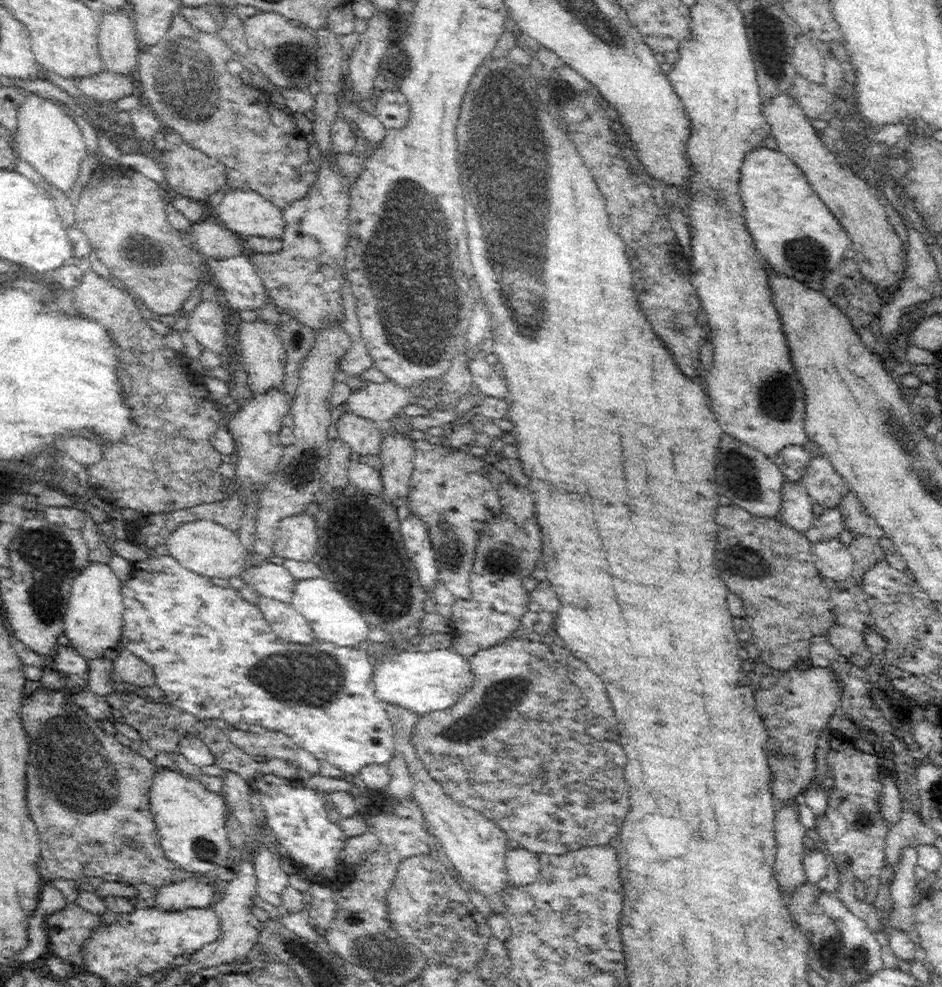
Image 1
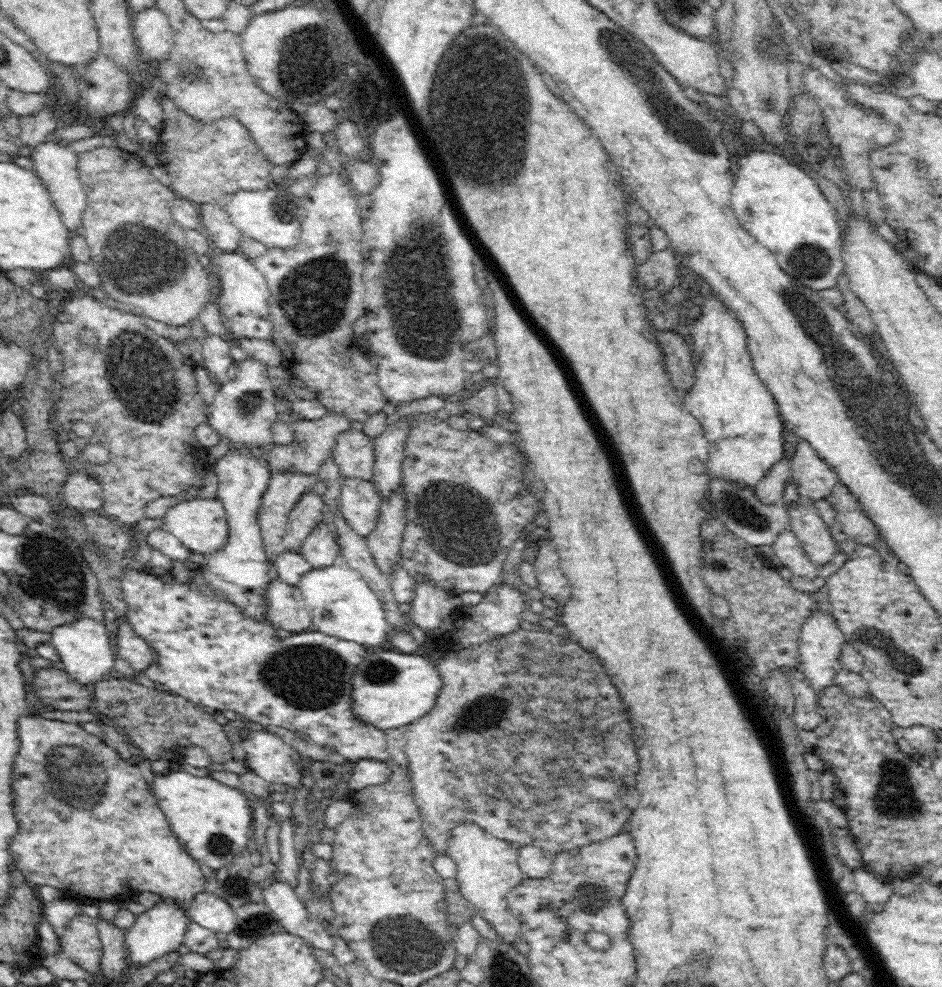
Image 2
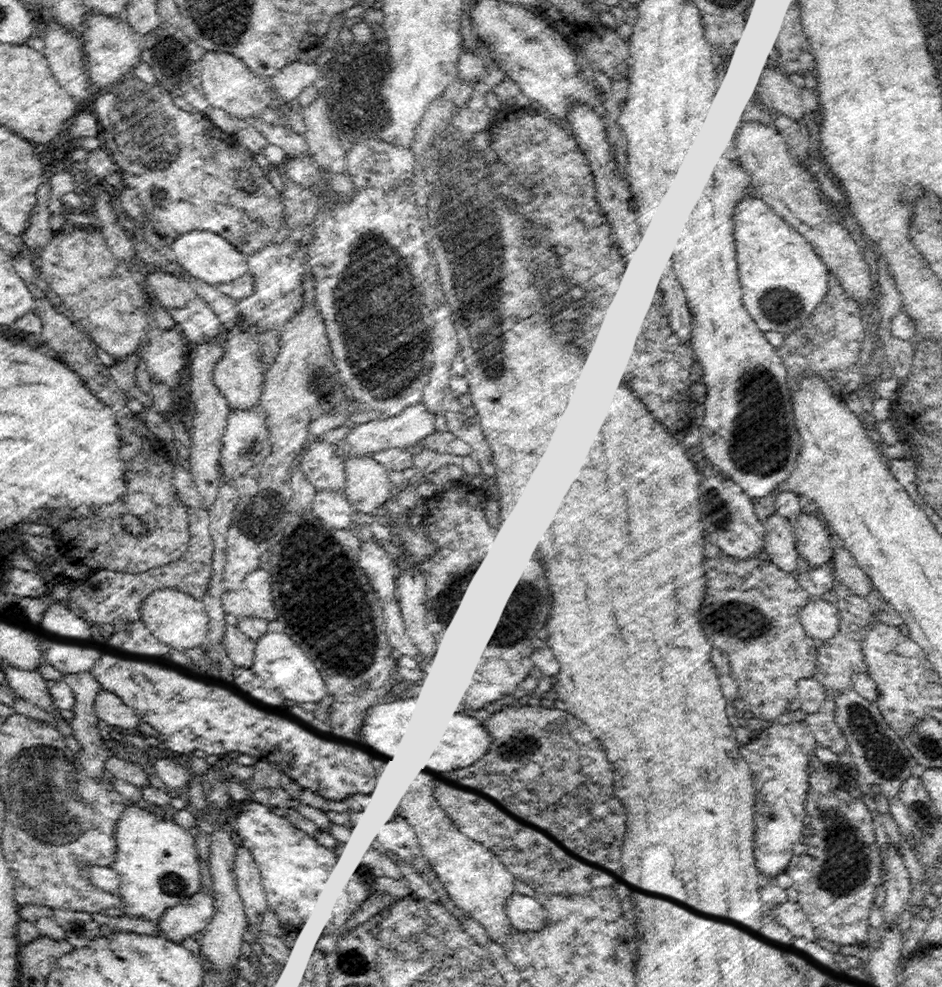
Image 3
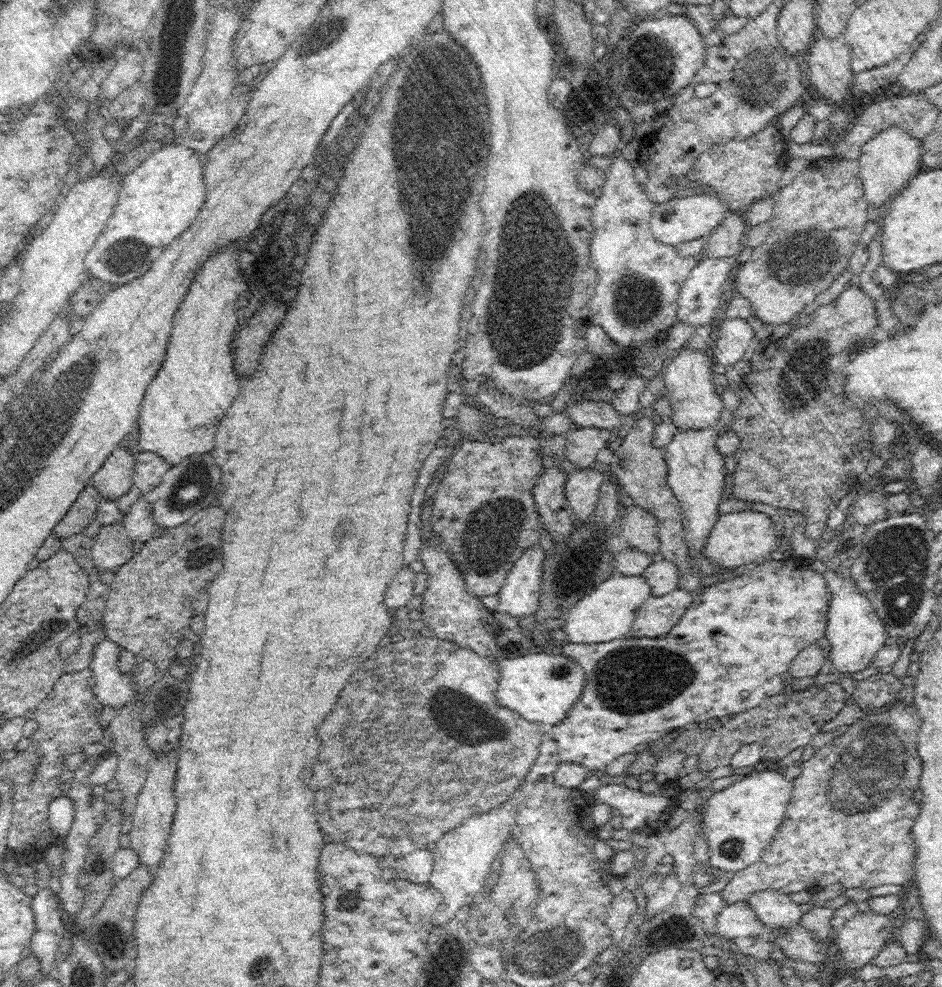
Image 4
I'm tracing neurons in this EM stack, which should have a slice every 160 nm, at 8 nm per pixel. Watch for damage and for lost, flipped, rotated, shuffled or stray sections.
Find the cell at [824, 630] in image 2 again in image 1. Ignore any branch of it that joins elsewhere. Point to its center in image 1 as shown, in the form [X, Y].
[798, 708]

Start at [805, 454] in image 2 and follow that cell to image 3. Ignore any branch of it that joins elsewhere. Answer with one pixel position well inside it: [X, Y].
[813, 539]

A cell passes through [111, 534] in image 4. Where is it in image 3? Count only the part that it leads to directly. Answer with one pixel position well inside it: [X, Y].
[821, 618]

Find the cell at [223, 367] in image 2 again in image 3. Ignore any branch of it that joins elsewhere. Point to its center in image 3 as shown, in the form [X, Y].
[164, 362]

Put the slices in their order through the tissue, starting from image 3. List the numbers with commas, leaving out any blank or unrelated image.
3, 1, 4, 2

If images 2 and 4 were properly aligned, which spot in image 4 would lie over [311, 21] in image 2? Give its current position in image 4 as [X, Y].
[649, 31]

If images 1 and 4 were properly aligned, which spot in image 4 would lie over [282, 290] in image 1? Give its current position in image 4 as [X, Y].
[659, 290]

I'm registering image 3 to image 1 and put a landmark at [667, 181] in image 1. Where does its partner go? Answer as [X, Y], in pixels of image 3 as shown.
[626, 220]

